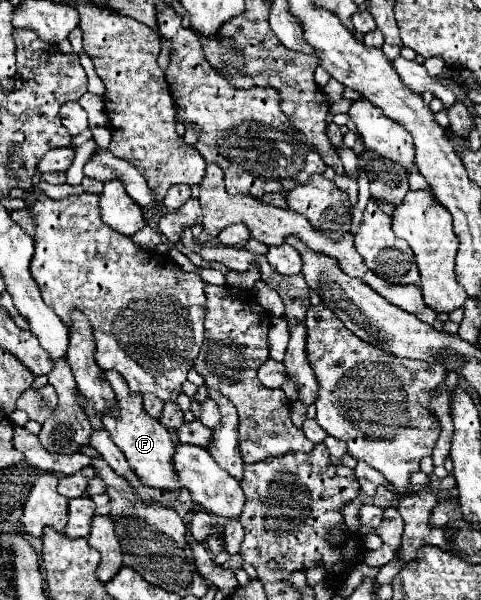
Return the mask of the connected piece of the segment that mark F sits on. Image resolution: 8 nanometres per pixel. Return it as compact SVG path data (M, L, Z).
M103 371L103 375L105 375L103 379L111 385L113 393L115 393L115 399L119 403L117 413L111 413L111 411L107 413L105 411L101 415L103 427L111 435L113 443L123 451L123 455L127 457L127 463L135 469L135 473L139 475L139 479L145 485L177 495L179 493L179 489L177 489L177 473L173 473L173 463L171 463L175 447L173 447L169 431L157 419L147 415L147 411L143 407L143 397L139 393L131 393L127 383L123 381L123 377L117 371Z

